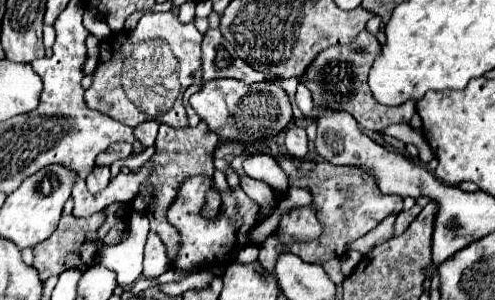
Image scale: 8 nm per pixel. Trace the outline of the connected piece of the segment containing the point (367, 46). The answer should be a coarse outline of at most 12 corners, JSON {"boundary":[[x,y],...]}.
{"boundary":[[363,31],[327,47],[303,75],[313,103],[349,111],[359,127],[409,123],[415,99],[383,107],[367,75],[381,43]]}

